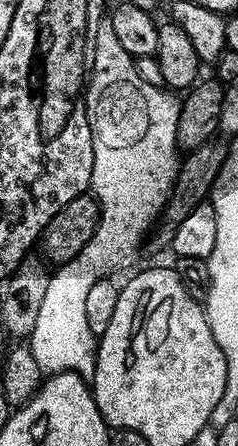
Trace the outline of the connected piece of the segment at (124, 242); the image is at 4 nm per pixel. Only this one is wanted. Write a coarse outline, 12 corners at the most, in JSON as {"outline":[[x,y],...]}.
{"outline":[[102,20],[85,114],[101,218],[27,348],[95,375],[86,296],[140,251],[179,168],[178,98]]}

